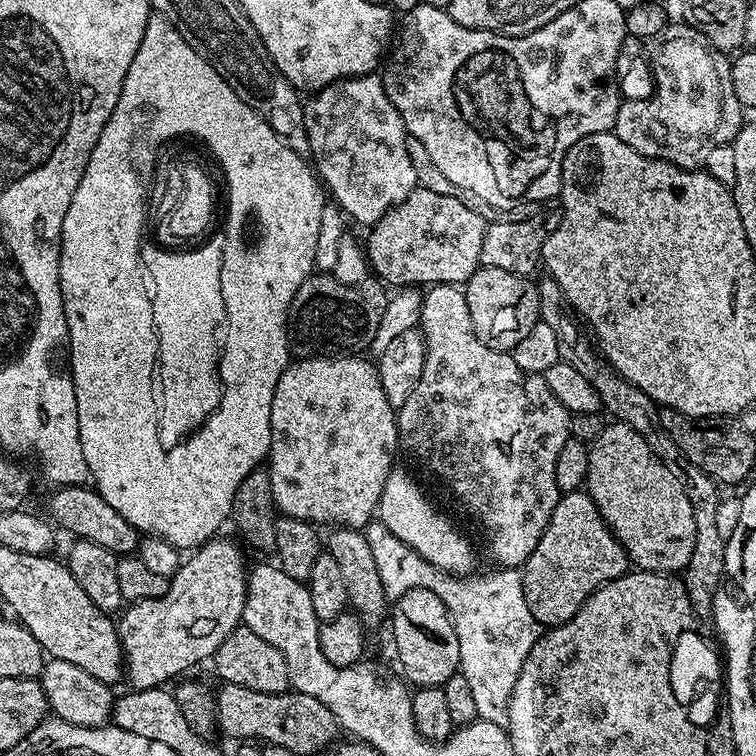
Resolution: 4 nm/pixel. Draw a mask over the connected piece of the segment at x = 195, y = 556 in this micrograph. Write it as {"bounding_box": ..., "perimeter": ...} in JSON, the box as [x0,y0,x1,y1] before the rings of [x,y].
{"bounding_box":[118,538,249,689],"perimeter":[[[213,538],[200,545],[191,553],[192,556],[181,563],[178,571],[168,581],[168,592],[162,598],[137,600],[123,609],[124,617],[118,620],[120,645],[124,651],[126,680],[133,689],[158,688],[167,685],[167,680],[175,681],[183,677],[187,668],[200,664],[203,660],[211,661],[218,646],[235,628],[241,627],[244,619],[244,603],[248,593],[249,569],[244,568],[244,556],[240,553],[241,545],[235,539],[220,540]]]}

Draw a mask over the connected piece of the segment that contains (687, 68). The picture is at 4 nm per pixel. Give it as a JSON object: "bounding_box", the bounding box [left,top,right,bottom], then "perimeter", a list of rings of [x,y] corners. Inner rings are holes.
{"bounding_box":[614,22,742,170],"perimeter":[[[683,22],[669,23],[668,27],[663,28],[660,33],[654,37],[652,48],[652,80],[656,83],[656,89],[653,90],[652,96],[648,96],[645,100],[628,100],[625,99],[620,105],[618,114],[616,115],[616,127],[614,129],[618,138],[622,138],[622,142],[626,142],[626,146],[630,146],[634,150],[638,150],[638,154],[649,156],[655,160],[665,160],[671,164],[677,164],[679,168],[691,168],[693,170],[704,166],[709,157],[710,150],[720,144],[731,144],[732,139],[738,134],[738,130],[742,126],[742,109],[738,98],[734,98],[734,86],[730,86],[730,70],[728,64],[723,60],[721,53],[717,52],[703,36],[699,35],[696,29]]]}

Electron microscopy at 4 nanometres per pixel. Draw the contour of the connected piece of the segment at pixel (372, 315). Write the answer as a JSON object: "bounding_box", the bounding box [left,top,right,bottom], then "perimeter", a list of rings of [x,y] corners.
{"bounding_box":[288,274,389,357],"perimeter":[[[313,274],[306,282],[302,282],[302,286],[298,286],[298,294],[294,294],[288,311],[291,347],[295,351],[297,348],[301,357],[318,356],[325,350],[336,354],[352,354],[357,350],[367,349],[378,331],[378,324],[386,311],[388,299],[389,293],[379,279],[369,278],[354,286],[346,286],[346,282],[338,282],[330,274]]]}

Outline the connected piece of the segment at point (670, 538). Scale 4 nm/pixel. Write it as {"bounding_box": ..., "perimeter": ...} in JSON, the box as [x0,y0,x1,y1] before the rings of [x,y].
{"bounding_box":[586,422,696,574],"perimeter":[[[612,422],[591,441],[586,491],[637,569],[676,574],[690,562],[696,541],[690,498],[638,430]]]}

